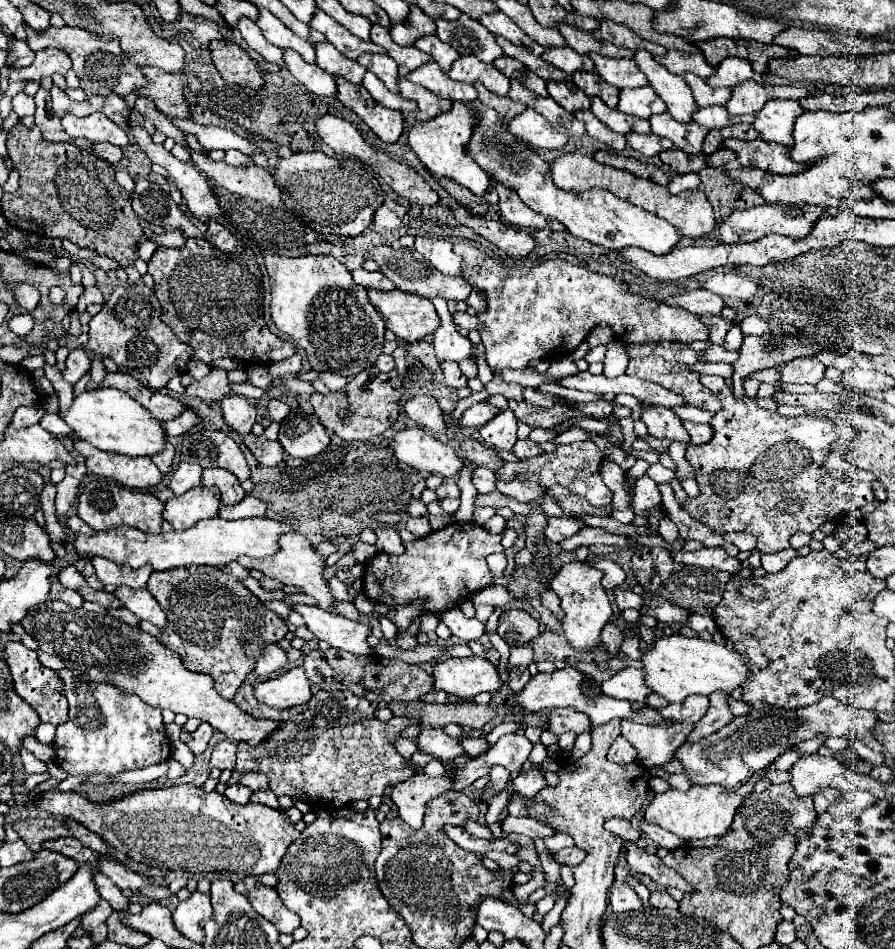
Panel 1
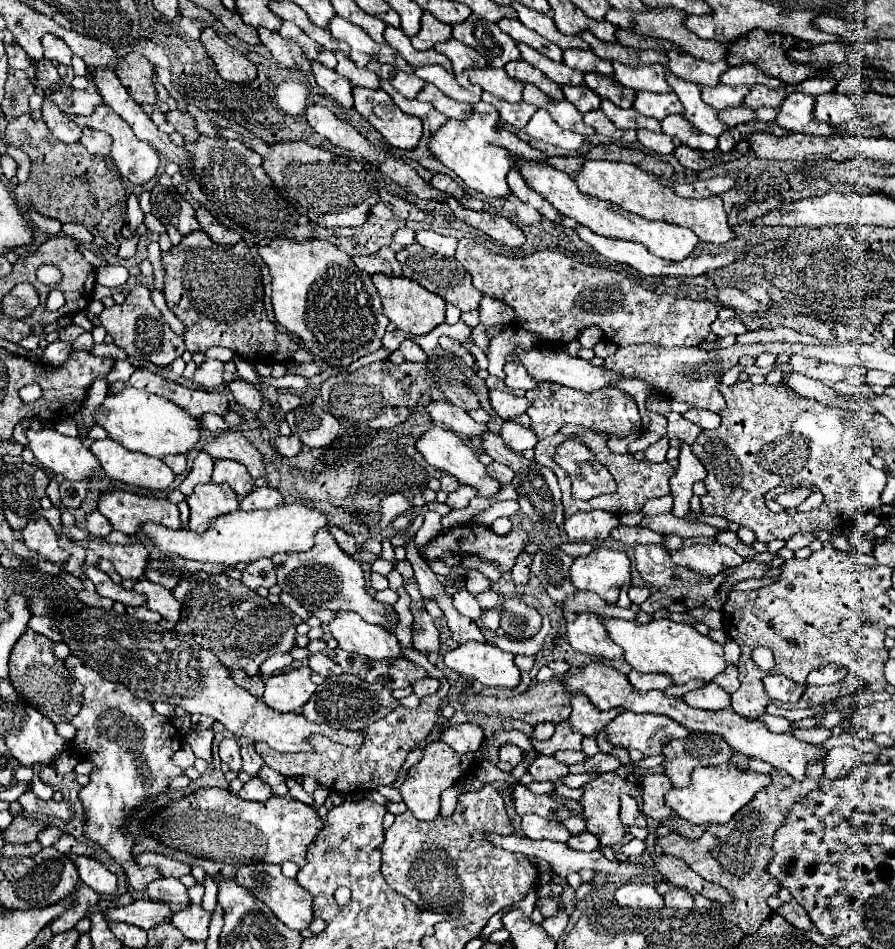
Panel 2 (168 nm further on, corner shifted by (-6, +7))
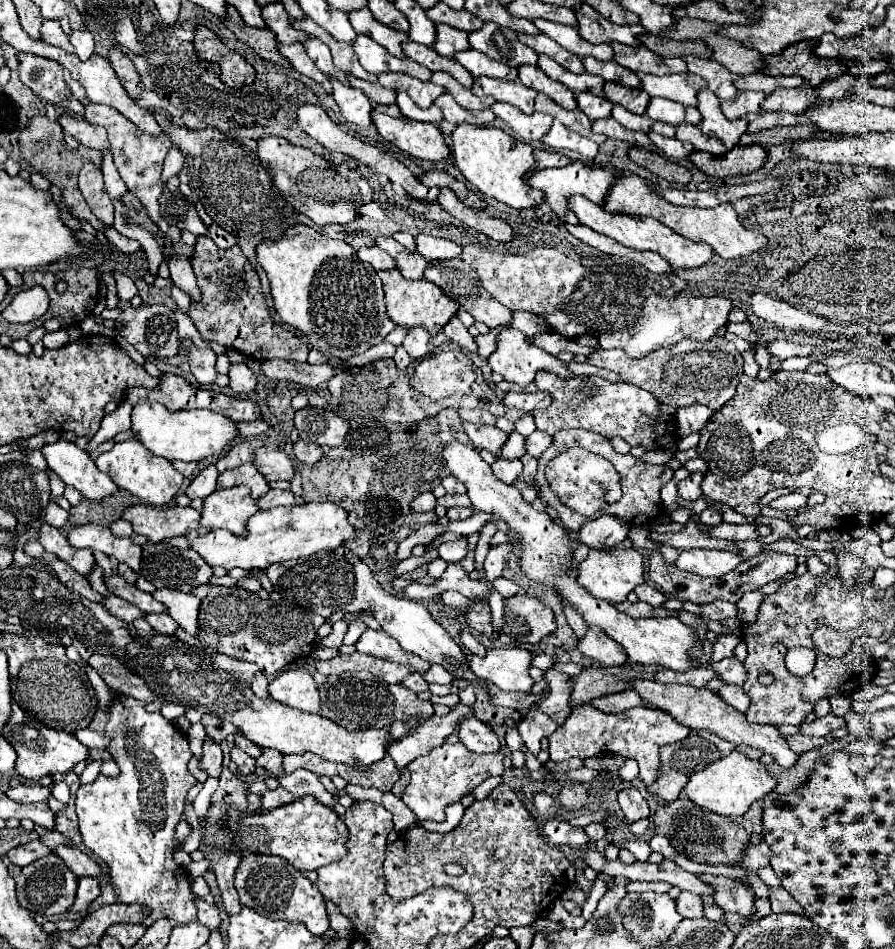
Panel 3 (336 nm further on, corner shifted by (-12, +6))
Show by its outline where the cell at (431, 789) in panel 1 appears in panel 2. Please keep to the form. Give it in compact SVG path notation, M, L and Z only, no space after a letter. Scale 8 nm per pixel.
M442 741L431 742L425 747L422 759L413 768L409 768L407 780L399 788L403 802L407 804L407 808L413 812L417 820L433 820L441 808L441 800L439 800L441 792L447 790L451 784L464 780L467 771L483 759L483 754L479 750L459 755L451 748L447 748L447 744L443 744Z

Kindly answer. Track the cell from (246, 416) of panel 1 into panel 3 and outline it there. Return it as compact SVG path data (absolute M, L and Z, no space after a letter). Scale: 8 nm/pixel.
M231 363L229 367L229 389L235 393L251 393L255 389L255 375L245 363Z

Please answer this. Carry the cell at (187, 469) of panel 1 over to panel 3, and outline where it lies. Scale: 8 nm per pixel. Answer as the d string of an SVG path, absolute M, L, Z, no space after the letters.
M215 465L205 467L205 469L191 481L191 485L187 487L185 493L187 493L191 499L195 499L195 497L205 499L207 495L211 495L211 493L217 489L217 475L219 475L219 471L215 469Z

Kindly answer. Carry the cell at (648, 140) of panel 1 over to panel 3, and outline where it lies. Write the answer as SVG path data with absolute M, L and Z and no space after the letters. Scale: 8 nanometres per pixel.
M649 133L649 139L671 159L685 159L695 151L693 145L689 145L689 143L683 143L679 139L669 139L669 137L663 137L657 133Z

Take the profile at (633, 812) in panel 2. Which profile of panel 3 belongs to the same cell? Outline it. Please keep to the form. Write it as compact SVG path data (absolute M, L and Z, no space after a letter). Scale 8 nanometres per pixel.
M635 787L619 791L619 805L623 809L627 823L635 823L643 817L649 817L649 805Z

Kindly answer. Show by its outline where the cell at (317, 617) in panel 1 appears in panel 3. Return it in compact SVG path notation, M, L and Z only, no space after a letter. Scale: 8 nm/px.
M367 629L359 641L355 643L357 651L359 653L367 653L367 655L373 655L373 657L381 657L381 659L387 659L387 661L393 661L393 663L403 663L403 665L409 665L413 671L417 673L427 673L429 671L429 663L423 661L421 657L415 657L413 653L407 653L401 649L401 645L389 637L389 633L385 631L373 631L373 629Z

